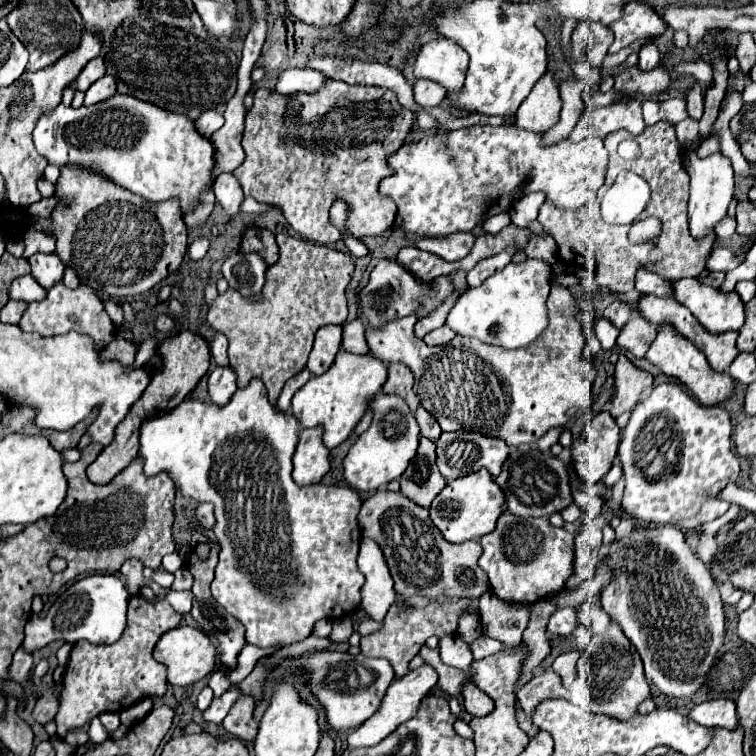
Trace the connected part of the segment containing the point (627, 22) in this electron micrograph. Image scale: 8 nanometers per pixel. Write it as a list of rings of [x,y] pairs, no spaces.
[[[628,2],[624,6],[624,14],[622,14],[620,22],[614,22],[610,28],[614,30],[616,40],[608,52],[614,54],[614,52],[622,50],[624,46],[628,46],[630,42],[634,42],[636,38],[658,36],[664,30],[664,22],[652,10],[652,6],[644,6],[640,2]]]

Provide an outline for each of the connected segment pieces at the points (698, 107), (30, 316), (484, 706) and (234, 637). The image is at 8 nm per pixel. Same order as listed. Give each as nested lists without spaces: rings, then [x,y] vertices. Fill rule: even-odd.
[[[699,84],[693,85],[686,98],[686,107],[689,117],[700,120],[704,111],[704,93]]]
[[[62,282],[52,286],[48,290],[48,298],[44,298],[42,302],[28,304],[28,310],[26,310],[26,314],[18,326],[26,332],[38,332],[40,336],[66,334],[72,328],[76,328],[76,332],[84,332],[90,338],[94,338],[96,346],[108,344],[114,338],[114,330],[116,330],[110,316],[104,310],[104,304],[88,286],[78,286],[76,290],[70,290]],[[70,318],[74,318],[74,320],[70,320]]]
[[[468,680],[468,686],[462,696],[464,696],[464,708],[472,716],[486,716],[488,712],[494,710],[494,700],[488,694],[484,694],[482,690],[478,690],[476,684],[470,680]]]
[[[212,542],[212,552],[210,552],[210,560],[202,562],[198,560],[196,556],[190,556],[188,560],[188,570],[192,572],[194,576],[194,586],[192,586],[192,592],[194,592],[194,602],[192,602],[192,618],[196,620],[196,624],[202,628],[202,632],[210,634],[216,638],[218,642],[218,652],[220,652],[220,662],[228,668],[236,668],[236,658],[240,654],[240,650],[244,648],[246,640],[244,640],[244,626],[232,616],[228,614],[210,594],[210,582],[214,578],[214,568],[216,568],[216,562],[218,562],[218,546],[216,542]]]

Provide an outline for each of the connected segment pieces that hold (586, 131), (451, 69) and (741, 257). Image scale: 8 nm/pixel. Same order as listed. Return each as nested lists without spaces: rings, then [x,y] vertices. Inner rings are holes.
[[[630,98],[622,104],[614,104],[608,108],[598,108],[598,110],[586,110],[578,124],[574,126],[570,138],[572,140],[584,140],[584,138],[604,138],[608,132],[614,130],[628,130],[632,134],[640,134],[644,130],[644,120],[640,112],[640,100]]]
[[[438,38],[422,46],[414,62],[414,76],[442,84],[448,92],[460,92],[468,70],[468,52],[460,44]]]
[[[716,248],[716,250],[710,252],[706,268],[714,270],[714,272],[720,272],[722,268],[724,270],[732,270],[732,268],[740,266],[744,260],[746,260],[746,252],[744,254],[736,254],[734,250],[728,250],[728,248]]]

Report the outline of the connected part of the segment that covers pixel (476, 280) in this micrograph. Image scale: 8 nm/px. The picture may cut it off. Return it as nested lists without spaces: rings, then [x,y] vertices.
[[[508,248],[508,250],[500,252],[500,254],[494,256],[494,258],[484,258],[484,260],[480,260],[480,262],[468,272],[468,286],[470,286],[470,288],[472,288],[472,286],[480,286],[488,276],[500,272],[500,270],[510,262],[512,254],[514,254],[514,248]]]

